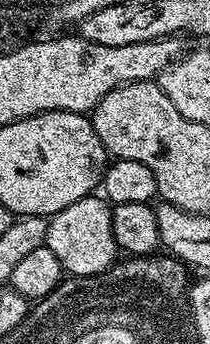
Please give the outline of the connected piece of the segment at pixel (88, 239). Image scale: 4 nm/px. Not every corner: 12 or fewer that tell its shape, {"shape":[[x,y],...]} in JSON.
{"shape":[[92,193],[47,219],[68,276],[117,261],[112,204]]}

